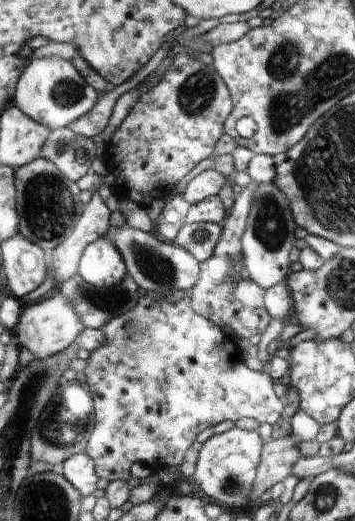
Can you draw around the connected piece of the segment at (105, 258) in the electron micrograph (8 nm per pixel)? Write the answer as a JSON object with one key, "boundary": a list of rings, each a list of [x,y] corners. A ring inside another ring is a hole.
{"boundary":[[[99,239],[87,247],[83,261],[81,261],[80,274],[94,286],[102,289],[117,287],[127,275],[123,257],[115,245],[107,239]]]}

